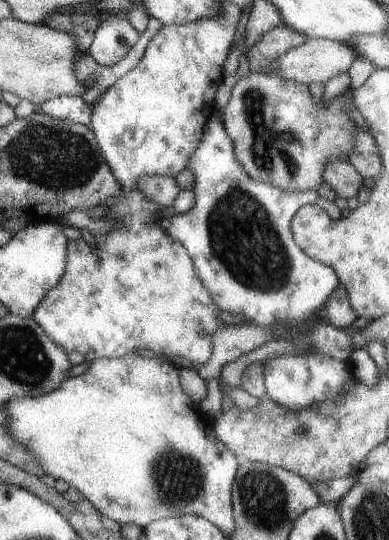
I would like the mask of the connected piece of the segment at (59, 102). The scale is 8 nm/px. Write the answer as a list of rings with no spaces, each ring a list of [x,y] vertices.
[[[60,95],[43,102],[40,106],[40,112],[89,126],[93,105],[76,95]]]

